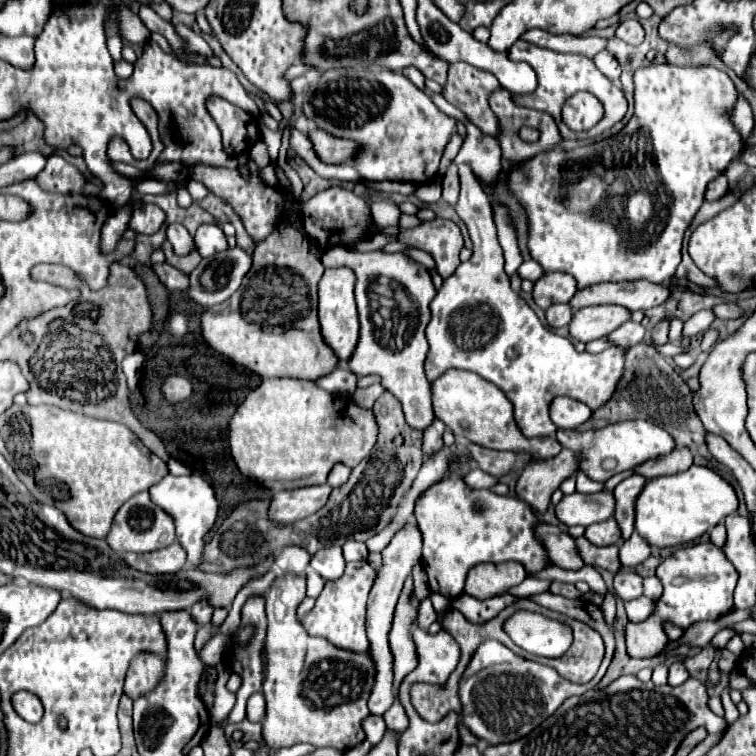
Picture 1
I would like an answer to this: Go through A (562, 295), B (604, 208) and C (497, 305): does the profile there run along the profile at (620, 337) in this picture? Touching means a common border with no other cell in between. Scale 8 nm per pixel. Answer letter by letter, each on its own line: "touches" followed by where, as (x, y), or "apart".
A: apart
B: apart
C: touches (619, 347)

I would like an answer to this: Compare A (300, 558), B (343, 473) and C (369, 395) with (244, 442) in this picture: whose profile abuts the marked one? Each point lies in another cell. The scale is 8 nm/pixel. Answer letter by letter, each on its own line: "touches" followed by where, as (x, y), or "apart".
A: apart
B: touches (334, 466)
C: touches (359, 405)

